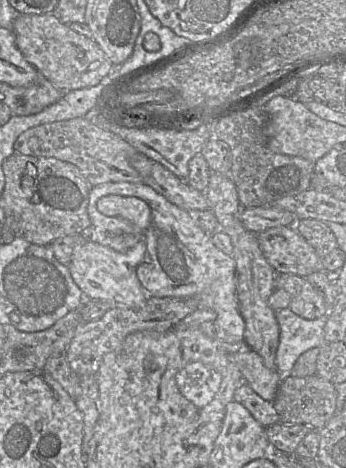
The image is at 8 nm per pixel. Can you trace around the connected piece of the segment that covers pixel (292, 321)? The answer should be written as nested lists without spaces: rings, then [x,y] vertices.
[[[286,308],[276,311],[276,318],[280,327],[280,340],[275,364],[283,378],[291,375],[296,361],[304,352],[327,343],[324,327],[328,314],[308,320]]]

